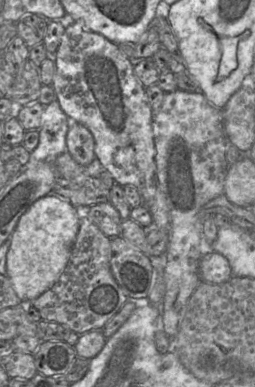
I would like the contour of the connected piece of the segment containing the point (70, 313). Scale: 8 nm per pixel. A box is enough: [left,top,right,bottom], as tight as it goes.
[30,215,129,335]

